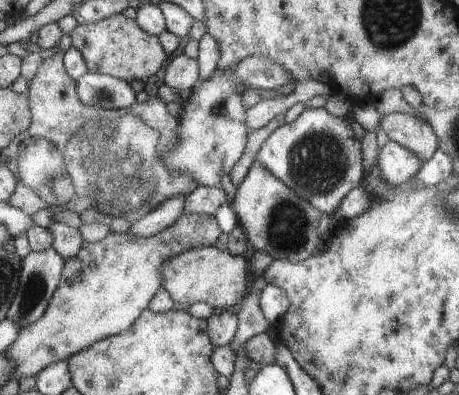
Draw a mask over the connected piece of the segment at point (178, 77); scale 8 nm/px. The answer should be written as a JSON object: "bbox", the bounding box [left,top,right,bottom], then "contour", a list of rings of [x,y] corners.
{"bbox":[164,54,199,91],"contour":[[[182,54],[169,63],[165,69],[164,83],[175,91],[192,90],[199,83],[198,59]]]}

